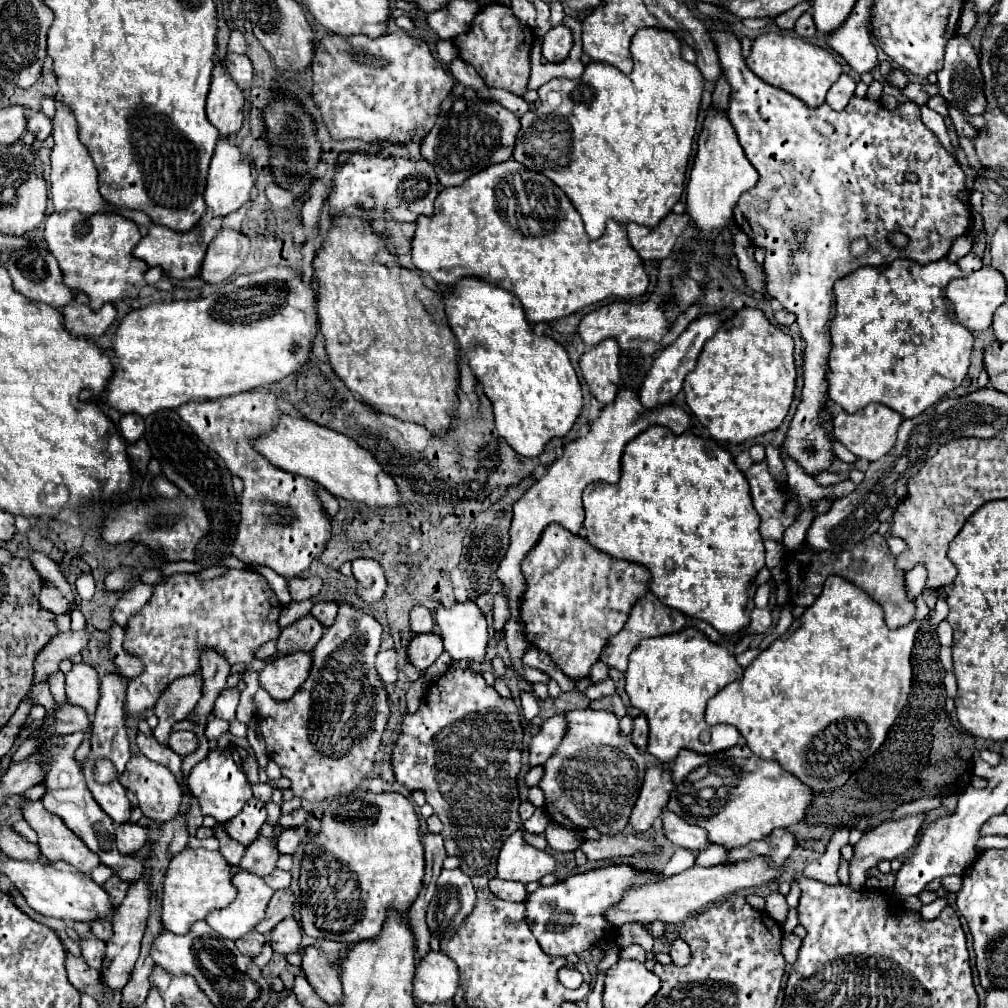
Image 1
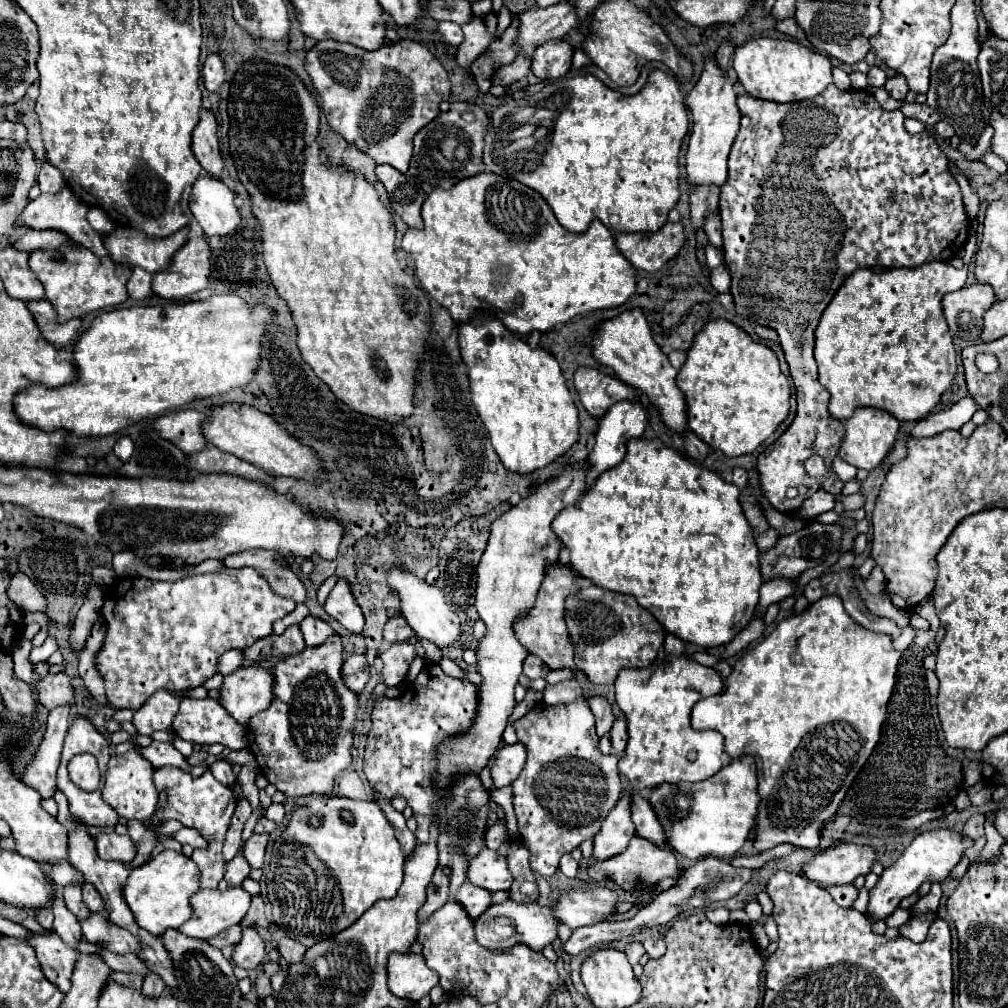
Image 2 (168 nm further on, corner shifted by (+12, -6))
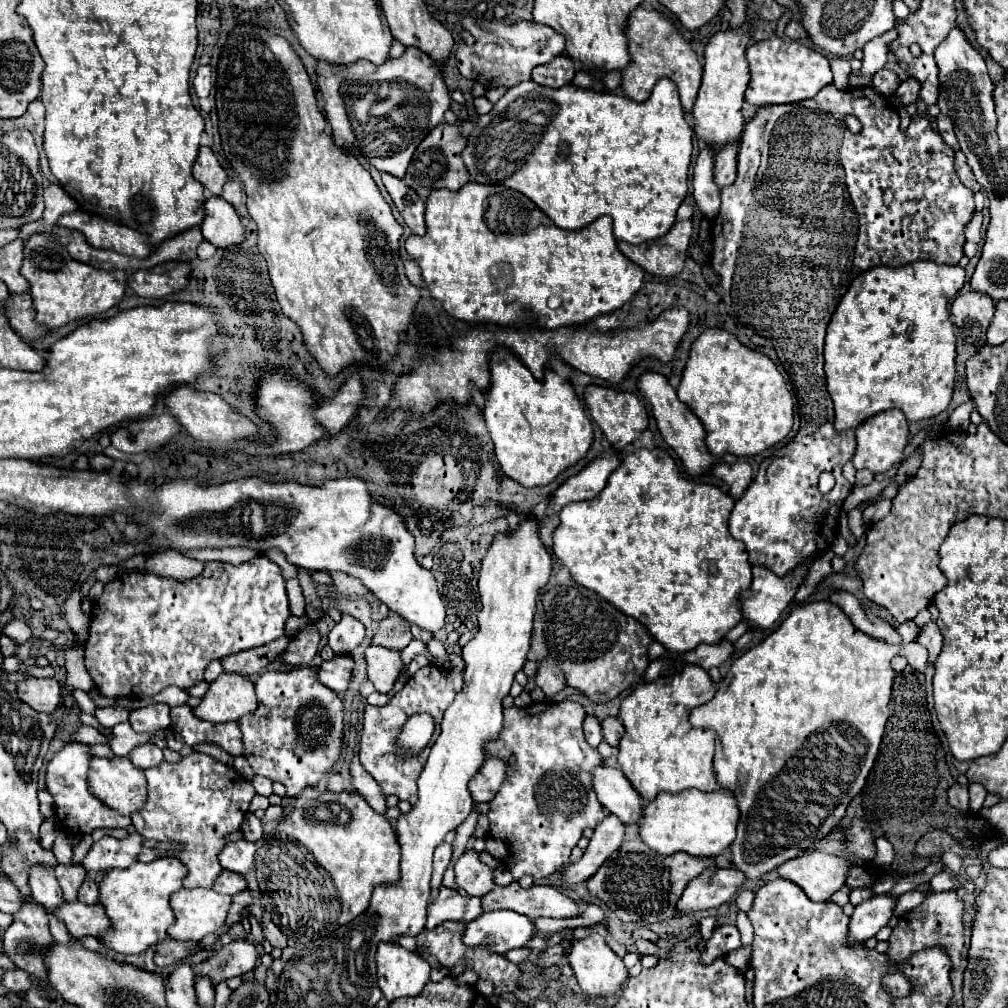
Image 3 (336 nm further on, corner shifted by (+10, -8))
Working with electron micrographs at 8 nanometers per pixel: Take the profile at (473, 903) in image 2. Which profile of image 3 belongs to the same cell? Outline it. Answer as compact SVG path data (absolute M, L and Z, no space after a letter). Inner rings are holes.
M441 886L437 898L427 908L425 928L435 928L447 920L461 920L463 912L465 912L465 904L467 904L467 900L461 898L455 890Z

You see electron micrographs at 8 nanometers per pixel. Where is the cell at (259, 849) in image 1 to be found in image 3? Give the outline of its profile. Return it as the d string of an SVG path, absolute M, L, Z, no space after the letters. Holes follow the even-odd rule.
M221 872L217 876L217 880L213 882L213 890L215 892L221 892L221 894L239 894L241 890L245 890L247 884L245 884L245 878L241 874L235 874L235 872Z

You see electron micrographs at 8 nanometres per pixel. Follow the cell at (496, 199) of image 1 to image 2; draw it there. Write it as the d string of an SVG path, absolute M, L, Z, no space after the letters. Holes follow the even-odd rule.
M481 172L481 174L475 174L471 178L463 178L457 182L457 186L453 186L451 190L443 190L443 188L435 188L427 200L423 202L423 208L421 208L421 216L423 216L423 222L425 222L425 228L423 230L407 230L405 236L403 236L403 250L405 250L405 256L407 256L407 268L413 270L415 278L419 280L419 284L429 292L431 298L435 298L441 306L445 306L449 310L449 314L453 316L455 322L461 322L461 320L469 320L473 316L475 310L495 310L493 314L497 318L503 320L503 324L511 330L511 332L517 332L517 334L529 334L533 330L539 330L539 332L545 332L549 328L553 328L557 322L567 322L571 320L573 316L577 314L585 314L585 312L591 312L591 310L599 310L599 308L615 308L615 306L621 306L627 302L627 298L635 292L635 268L619 254L617 246L615 246L615 240L613 240L613 234L601 224L601 220L595 220L591 222L589 230L583 232L583 234L573 234L569 230L565 230L553 210L549 208L549 204L545 202L545 198L535 192L533 188L517 182L517 180L509 180L509 178L503 178L503 176L497 176L493 172Z

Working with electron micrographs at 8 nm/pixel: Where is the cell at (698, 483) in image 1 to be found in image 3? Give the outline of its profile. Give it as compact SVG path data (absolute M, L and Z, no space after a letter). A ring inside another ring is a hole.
M639 448L631 454L627 454L619 468L611 472L609 480L607 480L607 486L601 490L601 494L597 494L593 500L585 500L585 502L573 502L569 506L565 506L561 512L559 512L559 526L557 530L553 532L553 554L561 560L561 564L569 570L571 578L597 592L599 596L603 596L609 604L613 604L619 612L623 612L625 616L631 616L635 618L637 622L641 622L649 634L661 642L665 646L667 652L671 654L683 654L683 652L689 652L693 648L697 648L697 644L705 642L705 644L715 644L717 640L721 640L735 624L741 622L741 610L739 610L739 590L741 588L747 588L751 584L751 564L747 560L747 550L745 550L745 544L741 544L739 540L735 540L731 534L729 534L729 526L727 526L727 520L729 520L729 514L733 510L735 502L731 496L723 494L719 488L715 486L707 486L707 484L697 484L697 482L691 482L687 480L675 460L661 448L655 448L655 450L647 450L647 448Z

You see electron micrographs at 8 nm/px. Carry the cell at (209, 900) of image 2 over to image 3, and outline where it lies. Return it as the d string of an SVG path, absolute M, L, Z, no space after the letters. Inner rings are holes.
M181 888L173 892L171 908L175 912L175 924L167 930L169 938L181 942L201 940L223 926L229 904L229 896L217 894L209 888Z

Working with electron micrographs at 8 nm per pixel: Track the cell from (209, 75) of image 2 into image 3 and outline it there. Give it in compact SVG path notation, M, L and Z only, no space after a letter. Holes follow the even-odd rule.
M199 66L193 78L193 90L199 98L209 96L209 90L211 90L211 68L209 66Z

